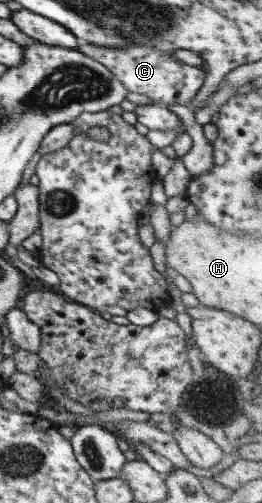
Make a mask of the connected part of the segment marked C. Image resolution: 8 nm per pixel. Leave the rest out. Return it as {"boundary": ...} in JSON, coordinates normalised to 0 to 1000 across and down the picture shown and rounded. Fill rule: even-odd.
{"boundary":[[[305,83],[290,99],[393,129],[477,179],[553,187],[561,195],[599,205],[714,211],[782,159],[782,141],[760,131],[706,129],[660,113],[660,103],[641,105],[599,95],[500,87],[492,95],[477,91],[466,97],[420,97]]]}

